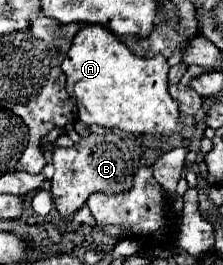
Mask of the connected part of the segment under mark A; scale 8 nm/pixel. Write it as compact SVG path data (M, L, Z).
M84 24L74 40L72 46L62 62L62 70L66 74L66 90L70 98L78 105L78 120L86 124L98 124L102 128L120 128L124 132L160 132L160 134L174 134L180 130L180 112L178 104L168 94L168 62L162 54L152 58L136 56L130 48L118 40L106 26L100 24Z

